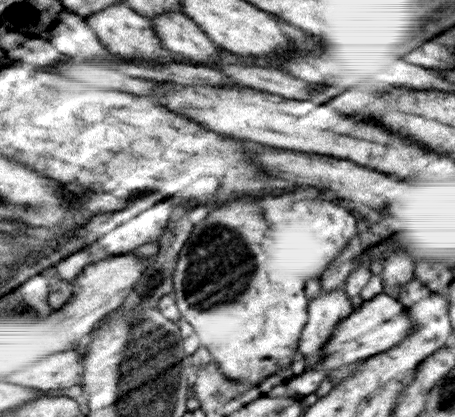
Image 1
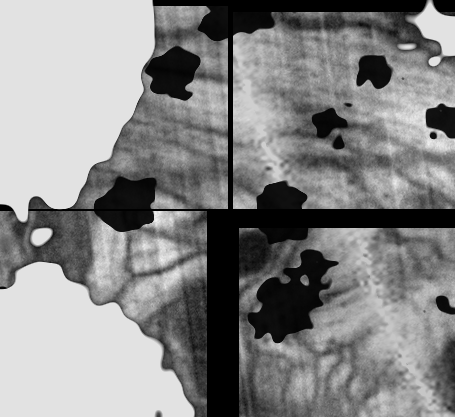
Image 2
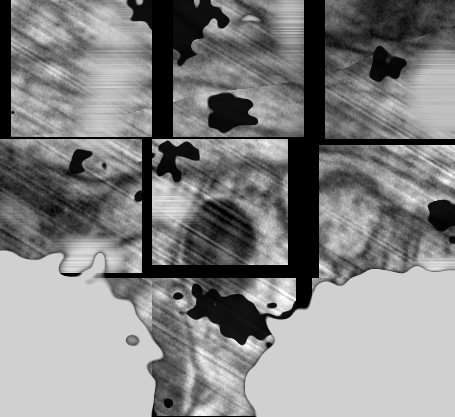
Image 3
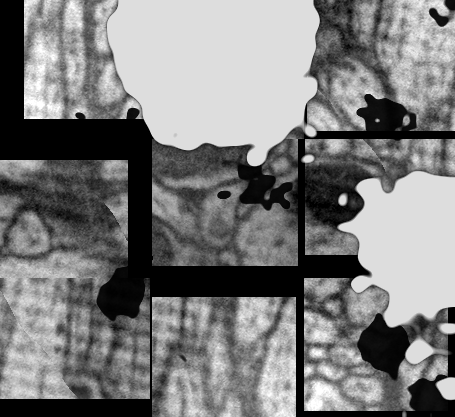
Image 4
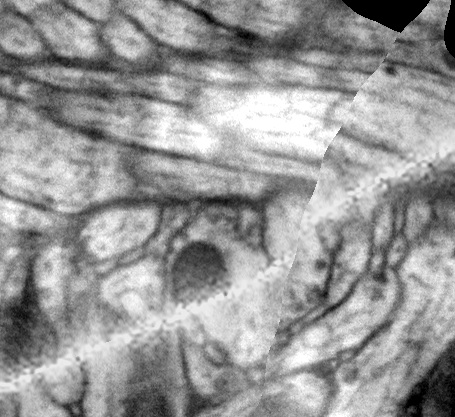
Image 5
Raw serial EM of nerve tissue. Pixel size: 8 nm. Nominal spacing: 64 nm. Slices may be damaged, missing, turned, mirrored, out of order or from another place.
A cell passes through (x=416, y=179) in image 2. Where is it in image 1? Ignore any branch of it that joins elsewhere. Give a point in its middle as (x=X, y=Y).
(x=32, y=52)

